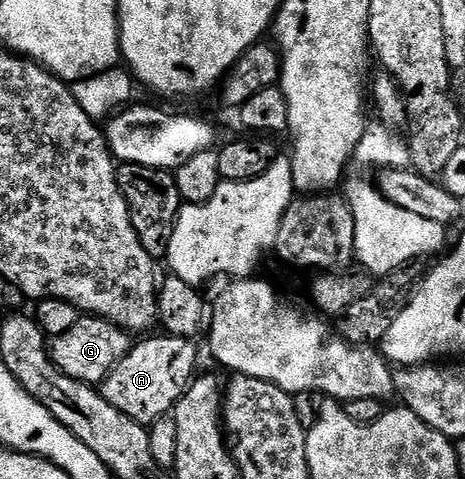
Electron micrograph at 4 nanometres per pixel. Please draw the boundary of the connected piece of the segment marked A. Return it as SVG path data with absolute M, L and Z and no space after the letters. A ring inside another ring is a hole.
M146 336L141 339L146 341L141 341L138 345L136 342L99 386L103 399L107 399L115 411L123 411L123 415L146 427L161 417L172 414L174 405L195 377L193 368L197 365L197 349L192 345L193 341L189 337L164 336Z

